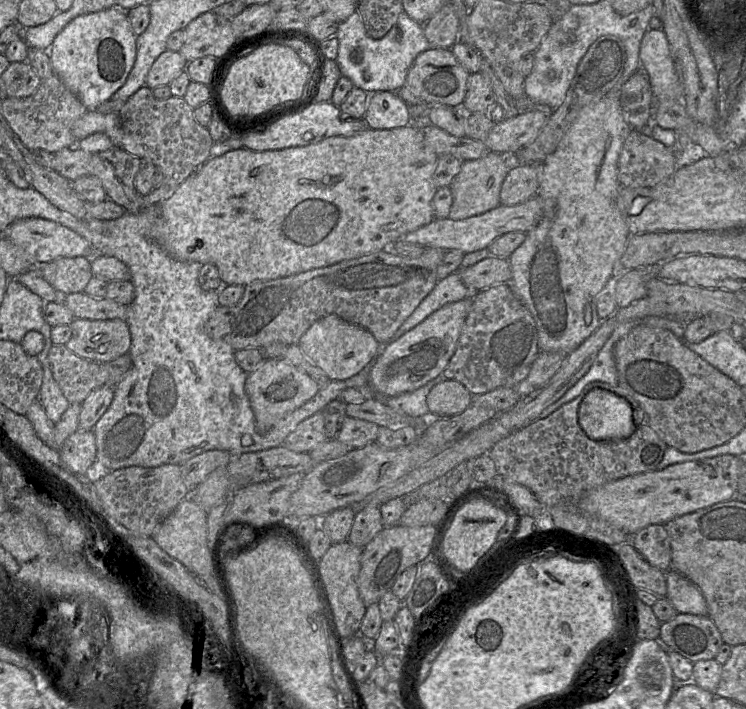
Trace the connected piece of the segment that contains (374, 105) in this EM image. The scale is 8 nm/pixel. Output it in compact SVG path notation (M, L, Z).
M375 92L369 96L363 120L371 129L404 127L411 123L409 105L397 92Z

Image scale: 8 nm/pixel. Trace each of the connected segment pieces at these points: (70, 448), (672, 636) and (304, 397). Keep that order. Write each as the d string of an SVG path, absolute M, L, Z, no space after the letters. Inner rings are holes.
M77 430L59 448L60 459L75 475L84 475L96 460L93 430Z
M688 613L661 623L660 643L667 651L675 651L691 662L714 659L724 643L709 616Z
M265 359L248 374L245 382L245 392L254 413L256 431L259 434L268 433L276 422L315 396L319 388L312 377L286 360Z

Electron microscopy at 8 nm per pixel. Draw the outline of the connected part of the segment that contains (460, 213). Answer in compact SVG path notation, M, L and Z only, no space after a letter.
M489 151L481 158L463 161L459 173L449 185L453 202L448 218L461 220L483 214L500 205L501 186L512 165L508 156L513 155Z

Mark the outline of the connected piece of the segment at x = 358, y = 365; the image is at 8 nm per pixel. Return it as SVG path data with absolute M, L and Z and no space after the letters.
M334 314L315 321L301 336L298 346L330 380L346 380L358 374L376 360L380 351L380 343L370 331Z

